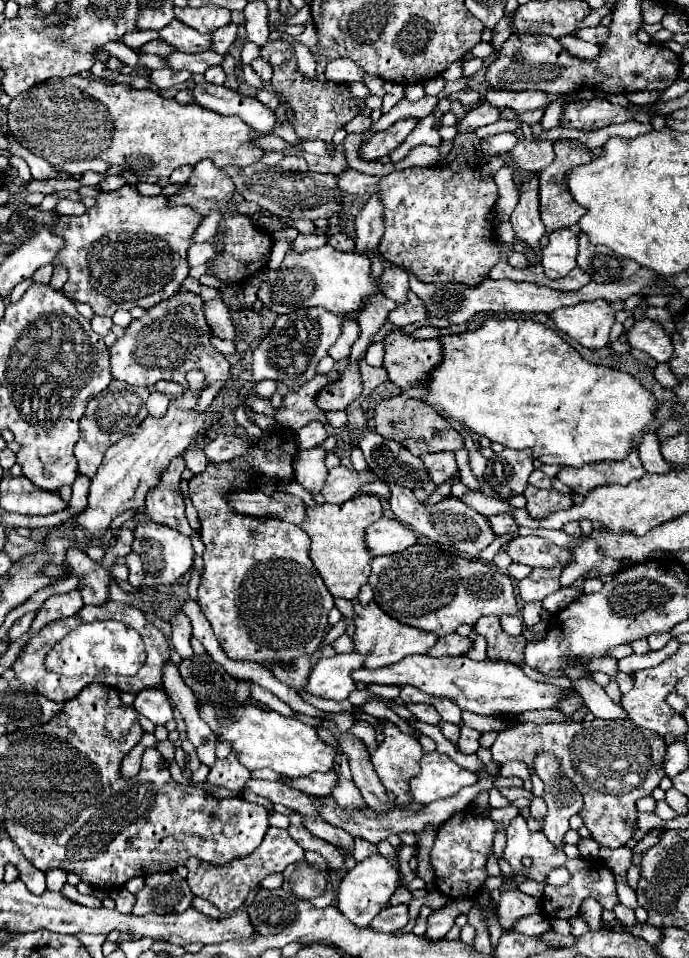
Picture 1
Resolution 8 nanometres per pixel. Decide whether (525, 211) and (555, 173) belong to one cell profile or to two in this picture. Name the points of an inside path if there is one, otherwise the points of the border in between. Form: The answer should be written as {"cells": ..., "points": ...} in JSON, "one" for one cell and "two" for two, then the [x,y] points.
{"cells":"two","points":[[538,176],[539,209],[542,222],[544,223],[546,229],[546,235],[541,239],[541,247]]}

